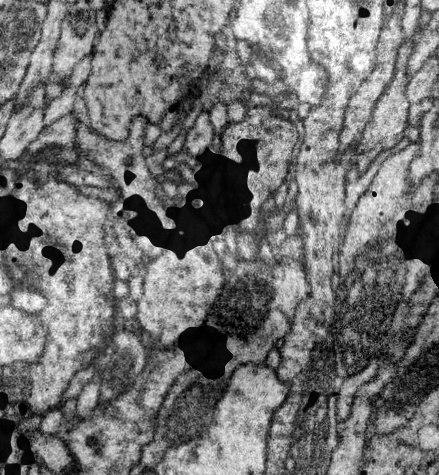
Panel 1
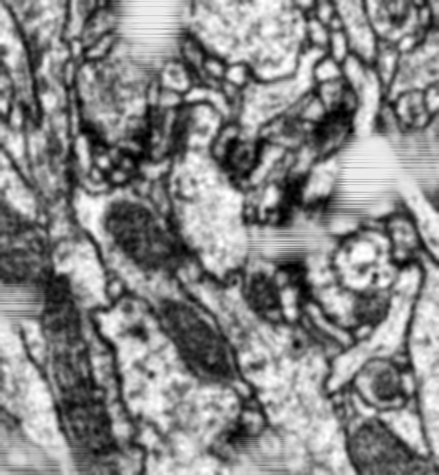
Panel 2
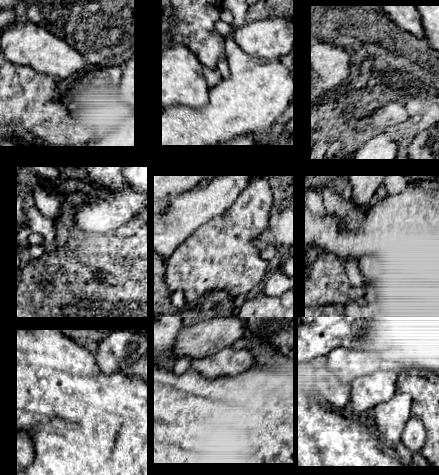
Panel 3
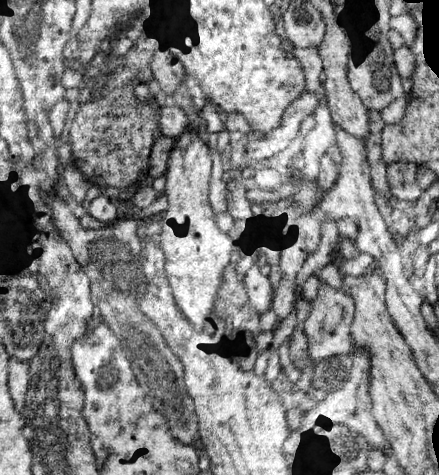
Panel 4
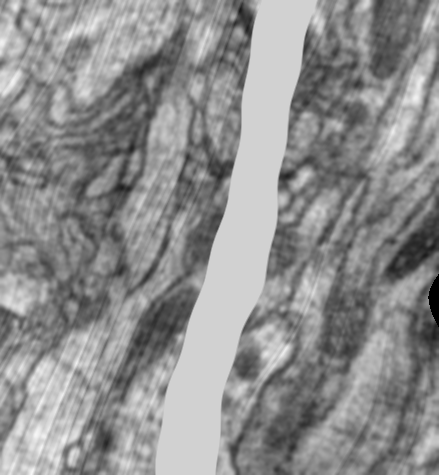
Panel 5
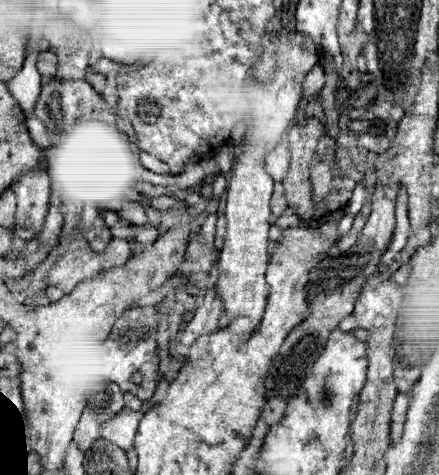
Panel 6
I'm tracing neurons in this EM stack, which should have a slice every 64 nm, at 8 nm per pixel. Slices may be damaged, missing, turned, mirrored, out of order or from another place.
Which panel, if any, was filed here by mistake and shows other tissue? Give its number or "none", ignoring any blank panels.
3

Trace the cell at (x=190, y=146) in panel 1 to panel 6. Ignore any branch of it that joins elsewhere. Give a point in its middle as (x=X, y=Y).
(x=279, y=163)

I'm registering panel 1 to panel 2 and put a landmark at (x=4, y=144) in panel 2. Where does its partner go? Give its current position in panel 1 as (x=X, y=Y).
(x=364, y=189)

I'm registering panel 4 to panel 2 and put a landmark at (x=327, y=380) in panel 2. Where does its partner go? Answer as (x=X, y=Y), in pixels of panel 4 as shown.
(x=281, y=443)

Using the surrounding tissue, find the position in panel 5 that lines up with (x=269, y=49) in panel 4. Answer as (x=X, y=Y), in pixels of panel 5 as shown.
(x=103, y=1)

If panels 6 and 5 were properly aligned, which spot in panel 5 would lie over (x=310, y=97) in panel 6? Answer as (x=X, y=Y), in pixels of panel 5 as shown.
(x=231, y=46)

